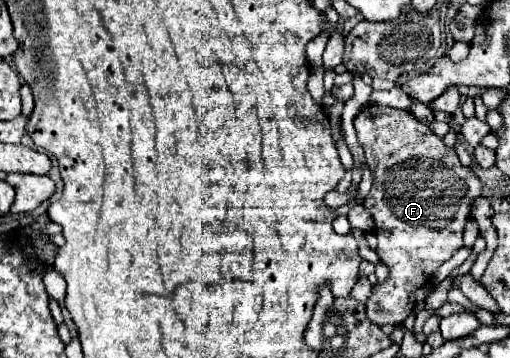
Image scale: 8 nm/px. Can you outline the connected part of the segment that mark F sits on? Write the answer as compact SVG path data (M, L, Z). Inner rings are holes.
M370 104L360 110L360 114L354 118L354 128L358 142L364 150L366 164L372 172L372 190L364 200L366 210L374 218L374 234L378 238L376 254L380 260L388 266L390 276L384 284L376 284L372 288L372 296L366 302L366 314L368 318L378 324L398 324L404 322L414 304L408 300L408 296L430 282L430 276L438 270L442 262L446 262L460 246L462 246L462 232L464 224L470 216L470 208L474 198L482 190L482 182L474 174L472 168L466 168L460 164L456 152L430 130L430 126L422 124L414 118L408 110L394 110L388 106Z

